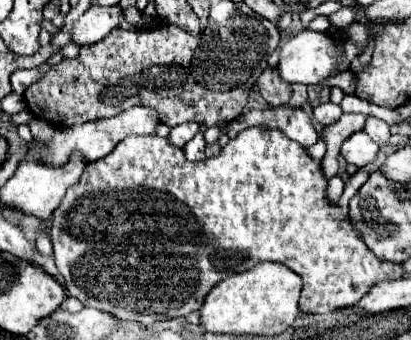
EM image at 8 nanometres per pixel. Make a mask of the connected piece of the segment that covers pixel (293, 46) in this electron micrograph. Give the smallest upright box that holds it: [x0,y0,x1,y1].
[277,30,343,84]

